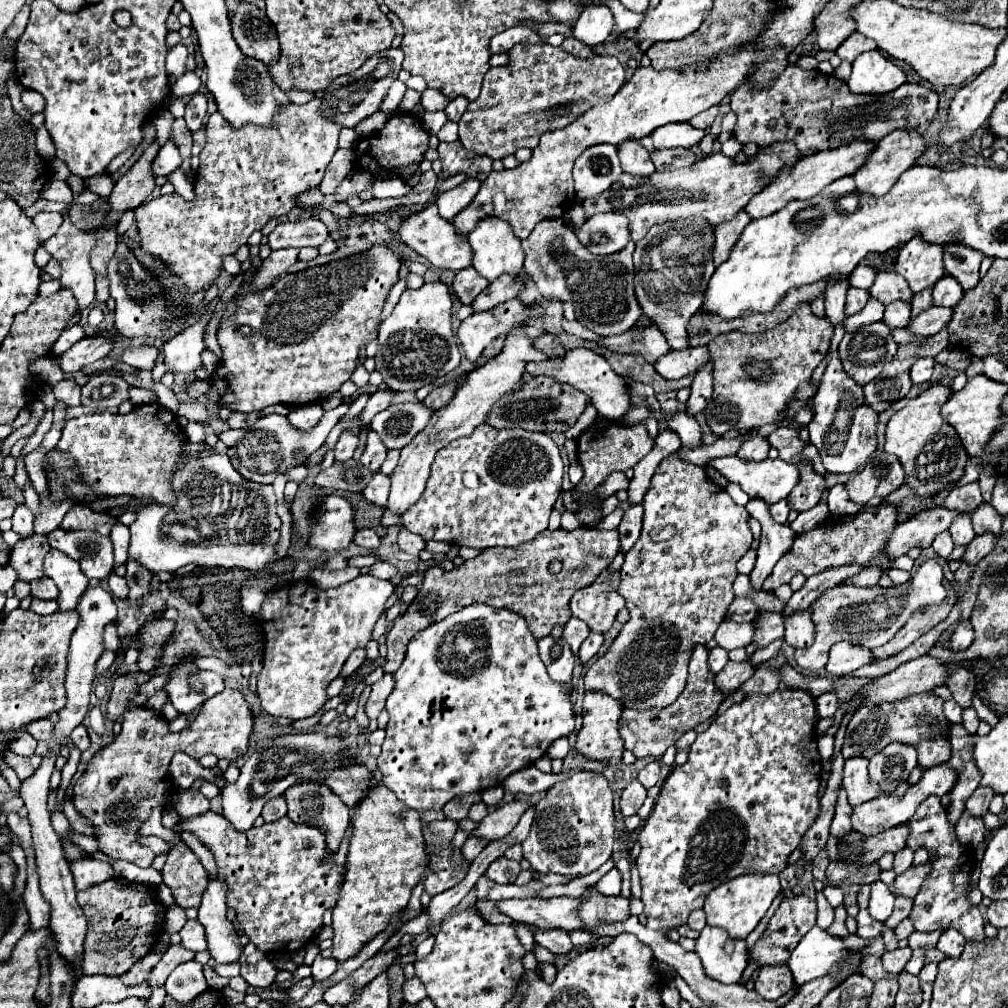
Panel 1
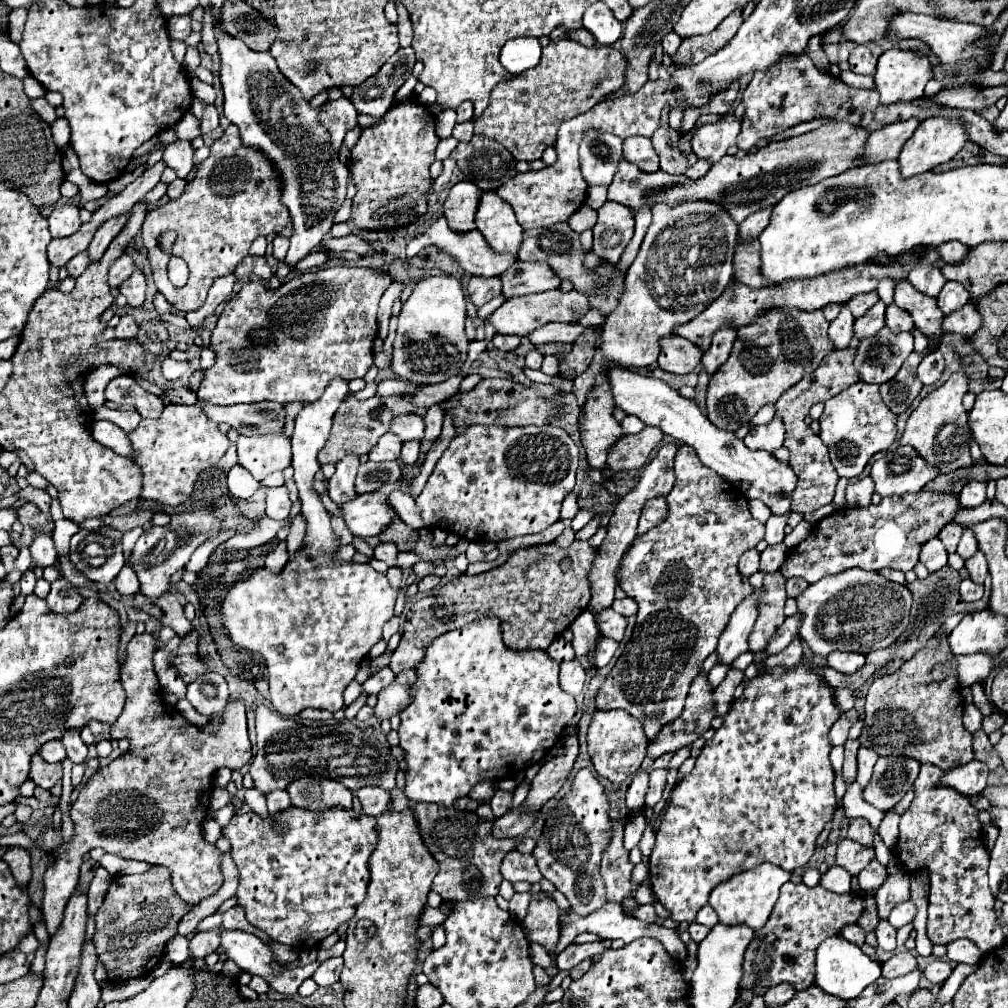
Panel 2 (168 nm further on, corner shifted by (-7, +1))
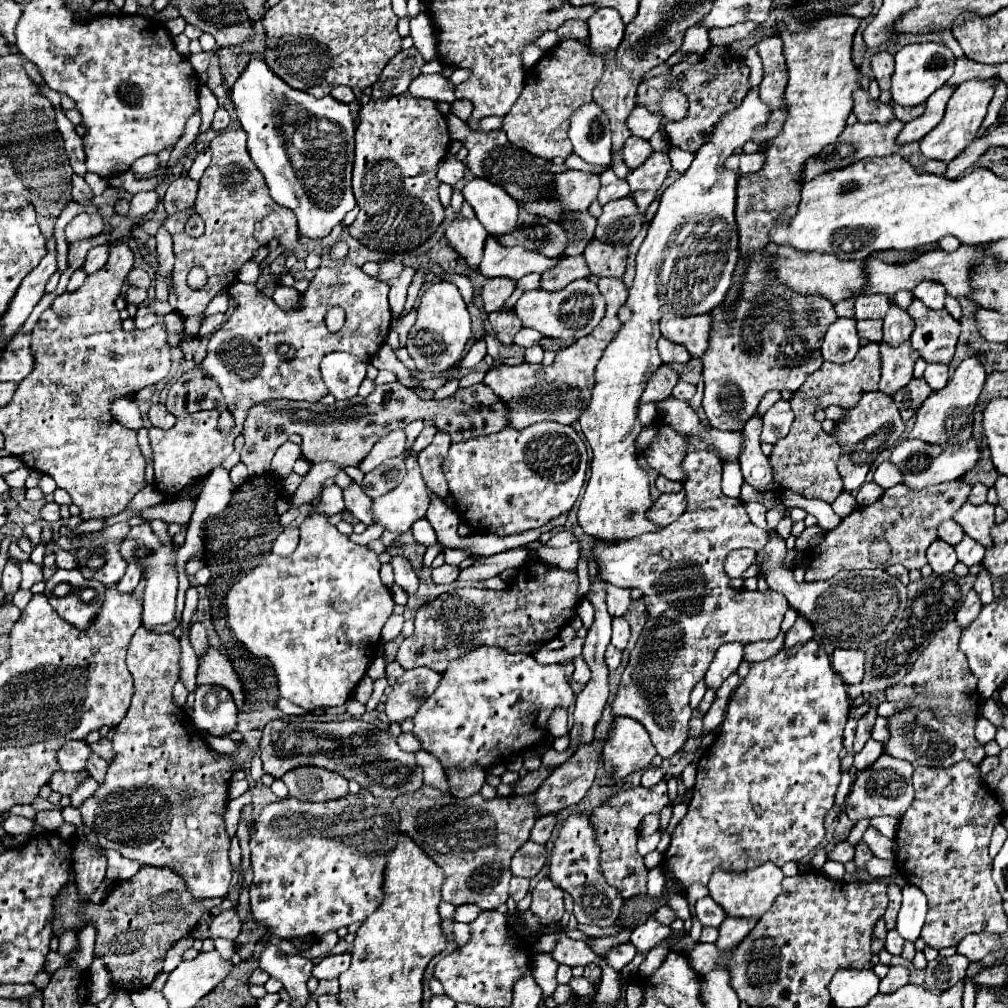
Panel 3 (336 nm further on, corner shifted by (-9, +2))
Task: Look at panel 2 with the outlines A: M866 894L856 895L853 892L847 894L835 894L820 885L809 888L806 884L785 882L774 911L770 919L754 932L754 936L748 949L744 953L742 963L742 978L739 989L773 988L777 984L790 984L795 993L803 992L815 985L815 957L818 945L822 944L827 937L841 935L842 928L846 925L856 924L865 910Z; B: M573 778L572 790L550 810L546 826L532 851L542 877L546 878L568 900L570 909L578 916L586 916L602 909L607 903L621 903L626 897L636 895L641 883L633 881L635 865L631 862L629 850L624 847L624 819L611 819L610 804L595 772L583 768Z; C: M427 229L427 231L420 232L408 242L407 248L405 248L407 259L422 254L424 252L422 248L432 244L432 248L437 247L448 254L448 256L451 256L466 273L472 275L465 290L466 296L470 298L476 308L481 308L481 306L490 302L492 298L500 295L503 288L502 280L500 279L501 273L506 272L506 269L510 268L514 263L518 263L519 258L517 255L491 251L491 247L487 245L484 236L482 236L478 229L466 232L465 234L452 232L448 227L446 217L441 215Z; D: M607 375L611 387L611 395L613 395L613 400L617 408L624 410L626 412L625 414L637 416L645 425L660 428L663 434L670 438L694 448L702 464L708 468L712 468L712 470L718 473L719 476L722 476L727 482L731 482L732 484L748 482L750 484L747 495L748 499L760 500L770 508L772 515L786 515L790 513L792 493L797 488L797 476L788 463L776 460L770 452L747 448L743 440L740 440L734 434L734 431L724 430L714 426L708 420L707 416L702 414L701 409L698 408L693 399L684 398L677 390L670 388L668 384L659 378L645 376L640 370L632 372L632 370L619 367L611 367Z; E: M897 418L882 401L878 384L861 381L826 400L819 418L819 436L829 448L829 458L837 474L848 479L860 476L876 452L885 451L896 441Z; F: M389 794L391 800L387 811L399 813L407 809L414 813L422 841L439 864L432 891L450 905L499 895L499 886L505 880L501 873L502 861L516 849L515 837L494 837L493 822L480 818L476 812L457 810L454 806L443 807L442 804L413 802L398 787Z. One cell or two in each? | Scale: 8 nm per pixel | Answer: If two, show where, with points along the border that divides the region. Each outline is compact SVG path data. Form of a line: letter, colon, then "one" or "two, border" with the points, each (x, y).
A: one
B: two, border (612, 819), (611, 836), (601, 852), (599, 865), (605, 897), (609, 902)
C: two, border (472, 276), (497, 275), (499, 277)
D: one
E: one
F: one

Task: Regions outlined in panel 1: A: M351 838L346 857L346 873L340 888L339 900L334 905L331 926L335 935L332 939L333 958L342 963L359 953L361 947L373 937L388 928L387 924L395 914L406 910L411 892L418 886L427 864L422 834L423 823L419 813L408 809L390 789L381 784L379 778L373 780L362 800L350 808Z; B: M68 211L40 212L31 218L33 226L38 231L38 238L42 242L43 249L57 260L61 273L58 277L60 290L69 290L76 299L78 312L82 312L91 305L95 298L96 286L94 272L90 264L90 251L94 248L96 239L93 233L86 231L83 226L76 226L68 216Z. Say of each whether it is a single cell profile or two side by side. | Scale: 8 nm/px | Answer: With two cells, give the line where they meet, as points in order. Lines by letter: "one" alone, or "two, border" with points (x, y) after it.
A: one
B: two, border (60, 212), (59, 214), (62, 218), (60, 225), (53, 235), (42, 242)

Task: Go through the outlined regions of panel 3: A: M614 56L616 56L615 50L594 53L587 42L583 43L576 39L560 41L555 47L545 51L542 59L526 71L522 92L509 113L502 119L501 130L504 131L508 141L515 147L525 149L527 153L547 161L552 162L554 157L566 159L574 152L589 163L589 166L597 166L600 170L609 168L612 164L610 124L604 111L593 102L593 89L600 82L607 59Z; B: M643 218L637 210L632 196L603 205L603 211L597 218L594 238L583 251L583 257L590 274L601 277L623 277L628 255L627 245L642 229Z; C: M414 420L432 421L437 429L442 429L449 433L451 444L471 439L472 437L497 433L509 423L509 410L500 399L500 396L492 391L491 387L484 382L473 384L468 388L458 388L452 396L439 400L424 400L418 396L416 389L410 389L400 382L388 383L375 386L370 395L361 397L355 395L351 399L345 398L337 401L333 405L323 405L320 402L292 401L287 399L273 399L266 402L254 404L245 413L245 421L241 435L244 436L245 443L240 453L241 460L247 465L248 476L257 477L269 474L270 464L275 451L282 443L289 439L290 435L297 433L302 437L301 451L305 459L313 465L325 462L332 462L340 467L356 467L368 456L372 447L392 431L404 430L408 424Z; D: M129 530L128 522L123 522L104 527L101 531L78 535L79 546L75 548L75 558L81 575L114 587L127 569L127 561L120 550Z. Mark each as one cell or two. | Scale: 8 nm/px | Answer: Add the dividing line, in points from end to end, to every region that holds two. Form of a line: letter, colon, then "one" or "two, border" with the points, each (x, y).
A: two, border (593, 102), (588, 102), (581, 106), (570, 118), (567, 136), (573, 151)
B: two, border (594, 238), (614, 246), (626, 246)
C: one
D: one

